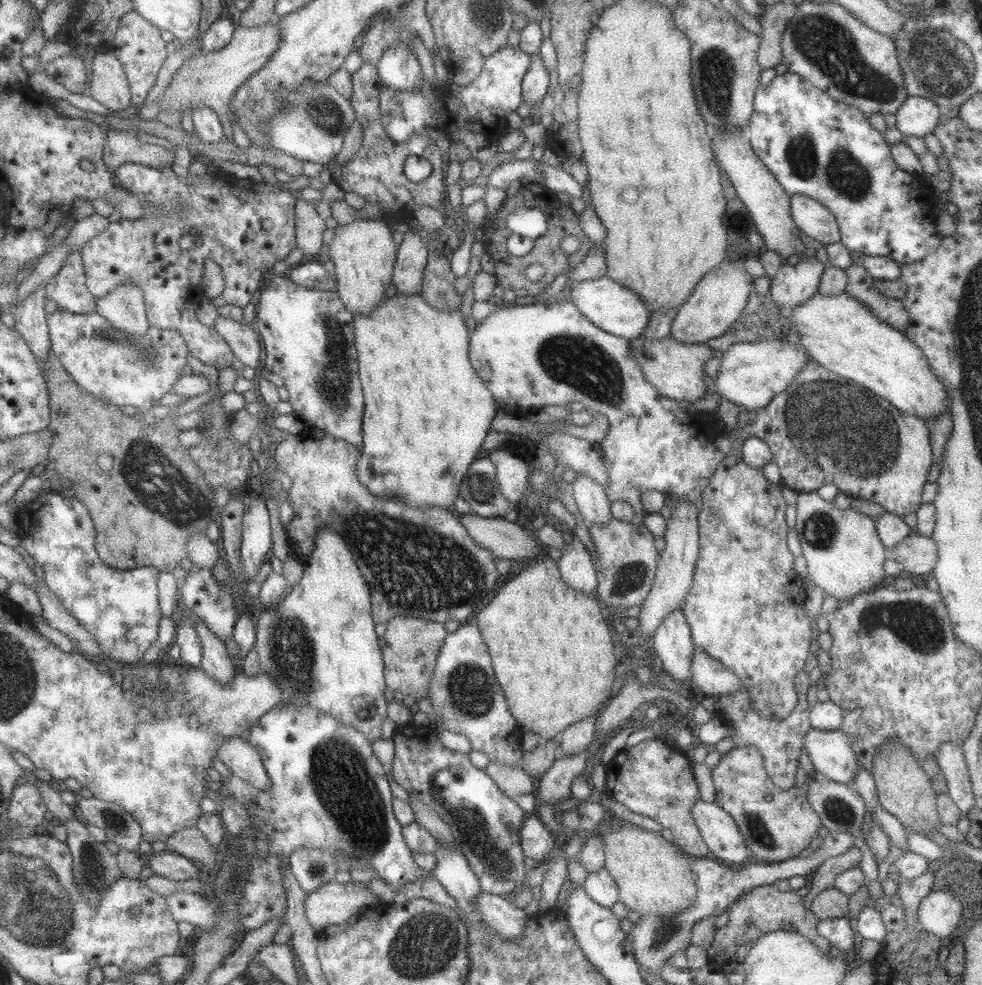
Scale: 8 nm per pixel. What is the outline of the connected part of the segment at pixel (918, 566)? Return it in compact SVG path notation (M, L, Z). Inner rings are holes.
M919 534L907 535L891 551L895 553L891 563L903 566L901 576L930 575L938 557L935 541Z

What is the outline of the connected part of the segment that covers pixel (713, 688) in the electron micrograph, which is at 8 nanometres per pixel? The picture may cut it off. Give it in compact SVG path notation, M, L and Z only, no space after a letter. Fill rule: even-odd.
M693 648L691 659L691 677L689 681L698 696L721 697L733 695L741 689L741 682L719 662L708 658L701 651Z

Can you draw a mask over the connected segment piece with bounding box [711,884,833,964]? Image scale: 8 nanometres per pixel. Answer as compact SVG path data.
M759 885L745 894L738 896L727 908L728 922L724 927L715 931L713 942L711 942L711 958L717 962L729 962L729 958L735 954L735 950L741 944L755 941L763 934L774 932L774 930L789 930L801 934L813 943L826 955L833 953L833 947L816 932L816 916L803 906L802 896L795 891L781 892L771 885Z

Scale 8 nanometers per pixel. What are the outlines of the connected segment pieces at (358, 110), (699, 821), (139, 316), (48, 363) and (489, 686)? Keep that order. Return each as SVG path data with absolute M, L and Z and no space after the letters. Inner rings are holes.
M362 62L357 71L350 74L352 78L352 93L348 98L354 110L354 122L358 122L361 133L361 146L355 151L354 157L344 162L339 168L334 163L329 165L332 182L336 183L345 193L355 193L365 199L366 208L375 205L385 213L383 221L393 228L402 227L402 222L411 217L419 206L429 206L444 214L447 187L443 181L443 154L435 144L425 136L411 136L407 142L397 144L390 139L380 122L378 96L384 87L375 63ZM409 155L423 157L431 165L431 174L421 183L411 183L403 174L405 158Z
M697 800L690 808L690 815L710 857L719 858L734 867L741 866L745 859L752 860L737 825L726 810L714 802Z
M123 281L121 286L99 297L94 312L125 334L141 336L148 330L144 296L133 281Z
M53 350L49 351L44 360L44 370L51 393L49 400L51 424L46 429L53 434L53 446L49 450L44 475L52 481L66 478L73 484L81 486L83 496L79 494L74 496L87 506L96 530L94 546L97 548L98 557L107 566L127 570L151 565L160 572L172 573L174 568L181 567L181 560L187 557L188 538L194 534L204 533L209 522L220 520L220 509L215 505L213 489L205 482L200 468L191 462L191 458L187 458L187 449L178 439L180 430L177 428L175 418L168 415L165 420L155 420L153 426L146 425L143 420L129 418L129 415L123 413L117 405L99 400L81 388L67 374L59 355ZM103 452L109 452L107 458L111 459L109 463L113 466L113 470L109 468L109 472L99 470L95 464ZM95 490L97 492L101 490L101 494L109 496L103 498L109 500L105 502L103 508L95 506L97 502L83 500L87 496L93 498Z
M463 622L454 632L445 635L441 650L435 660L435 668L431 673L428 696L437 721L441 721L447 731L463 735L470 742L470 750L477 750L485 754L489 763L504 764L505 766L520 764L522 751L519 745L523 731L509 713L505 696L496 682L492 670L487 645L477 625Z

